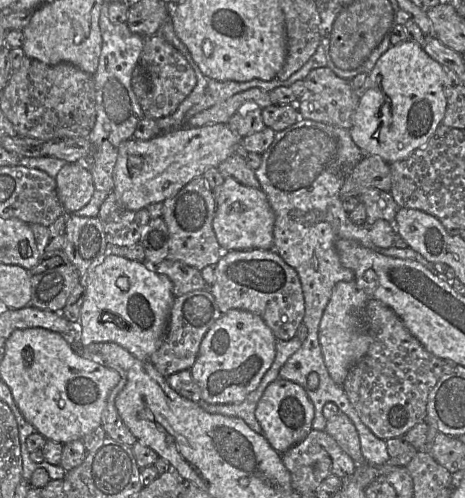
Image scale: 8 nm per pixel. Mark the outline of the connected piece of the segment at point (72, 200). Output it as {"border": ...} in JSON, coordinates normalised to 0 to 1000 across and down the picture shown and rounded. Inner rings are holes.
{"border":[[[168,325],[138,331],[120,357],[127,402],[140,428],[159,428],[183,416],[202,388],[200,355]]]}

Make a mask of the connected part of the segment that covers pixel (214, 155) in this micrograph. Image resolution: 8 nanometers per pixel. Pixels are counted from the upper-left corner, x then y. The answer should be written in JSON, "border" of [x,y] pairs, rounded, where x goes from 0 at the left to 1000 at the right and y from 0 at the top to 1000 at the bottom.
{"border":[[[484,247],[428,255],[378,257],[323,281],[277,279],[254,297],[254,315],[243,343],[252,406],[267,420],[295,424],[327,408],[351,408],[398,371],[437,347],[467,335],[505,309],[518,285]]]}

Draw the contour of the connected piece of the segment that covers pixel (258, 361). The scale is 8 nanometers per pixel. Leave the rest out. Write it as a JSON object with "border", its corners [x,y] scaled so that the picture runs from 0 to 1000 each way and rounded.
{"border":[[[514,620],[477,631],[452,657],[409,745],[432,781],[432,801],[452,811],[505,811],[551,783],[591,719],[594,679],[555,633]]]}

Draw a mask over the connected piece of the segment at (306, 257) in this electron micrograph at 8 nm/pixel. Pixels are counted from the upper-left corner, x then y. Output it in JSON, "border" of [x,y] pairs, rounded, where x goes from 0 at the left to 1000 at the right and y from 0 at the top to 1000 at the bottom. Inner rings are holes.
{"border":[[[645,237],[634,249],[591,267],[585,289],[561,311],[559,333],[546,347],[591,432],[589,504],[639,546],[656,612],[652,647],[660,659],[660,677],[604,737],[600,757],[645,773],[658,785],[675,813],[671,861],[699,865],[703,841],[695,835],[695,815],[716,807],[766,857],[787,930],[819,936],[839,922],[830,888],[811,880],[778,847],[738,777],[714,761],[686,687],[688,645],[718,574],[733,564],[761,564],[763,558],[761,546],[733,528],[723,484],[733,478],[759,482],[826,512],[890,522],[938,544],[933,528],[882,496],[856,498],[845,492],[832,500],[806,498],[794,454],[768,452],[753,442],[751,428],[738,416],[731,382],[753,343],[783,313],[785,307],[757,281],[753,259]],[[669,747],[686,755],[686,775],[675,783],[665,781],[660,769]]]}

